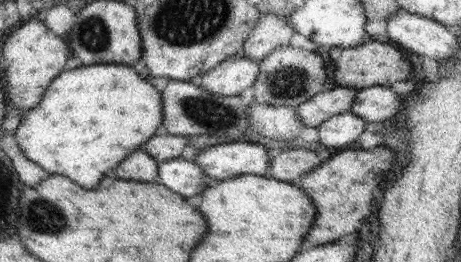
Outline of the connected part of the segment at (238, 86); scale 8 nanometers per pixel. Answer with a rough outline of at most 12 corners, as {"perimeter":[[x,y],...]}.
{"perimeter":[[233,54],[201,76],[203,90],[239,95],[259,65]]}

